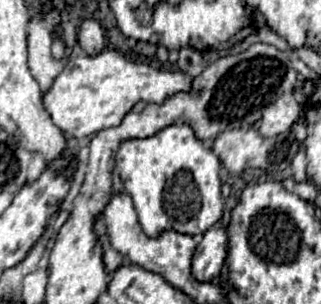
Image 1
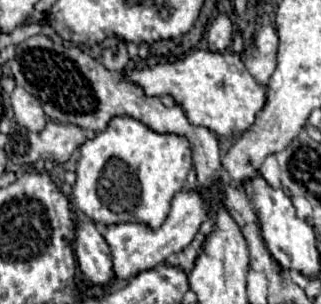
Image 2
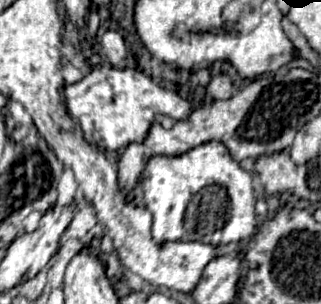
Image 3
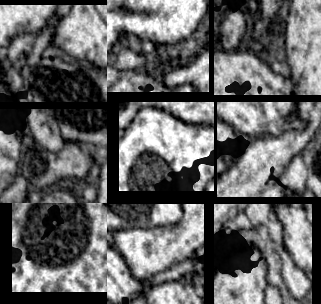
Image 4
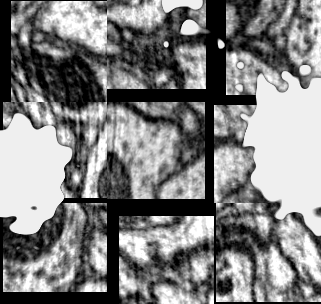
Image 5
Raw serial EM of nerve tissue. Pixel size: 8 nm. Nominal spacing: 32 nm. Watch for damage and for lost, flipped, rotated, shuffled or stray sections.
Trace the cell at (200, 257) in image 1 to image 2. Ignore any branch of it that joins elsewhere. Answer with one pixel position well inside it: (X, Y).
(94, 256)

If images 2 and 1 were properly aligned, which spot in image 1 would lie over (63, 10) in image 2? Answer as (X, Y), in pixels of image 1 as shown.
(238, 20)

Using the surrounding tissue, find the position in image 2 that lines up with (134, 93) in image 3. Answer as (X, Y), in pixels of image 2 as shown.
(201, 76)

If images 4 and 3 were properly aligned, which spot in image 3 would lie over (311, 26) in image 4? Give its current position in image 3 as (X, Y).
(37, 36)

